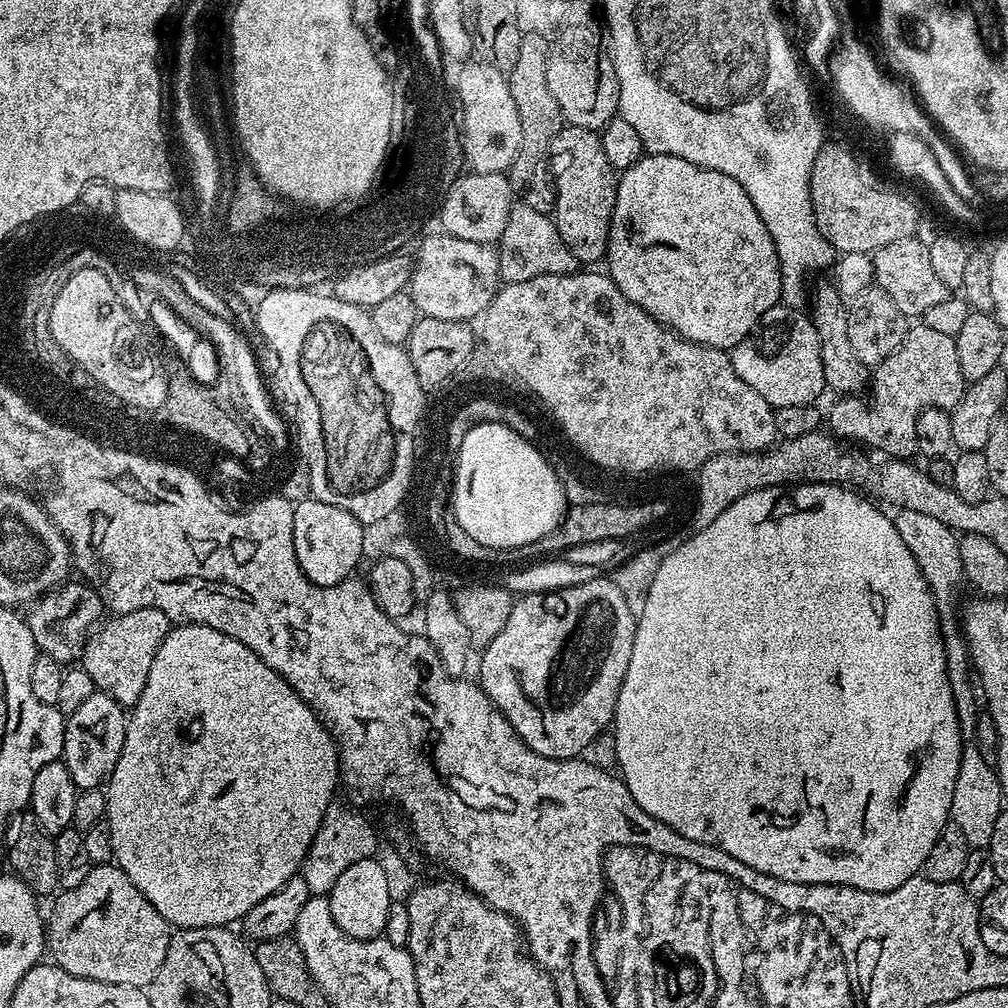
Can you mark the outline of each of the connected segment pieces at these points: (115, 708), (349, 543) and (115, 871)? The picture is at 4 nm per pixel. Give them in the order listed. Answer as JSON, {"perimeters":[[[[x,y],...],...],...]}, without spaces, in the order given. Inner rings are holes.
{"perimeters":[[[[104,692],[91,693],[76,709],[67,713],[64,721],[64,751],[62,759],[74,778],[77,789],[100,788],[118,766],[118,754],[122,754],[122,742],[128,729],[125,705]]],[[[315,498],[299,501],[292,510],[292,541],[294,542],[294,554],[298,558],[300,568],[306,574],[310,582],[325,588],[334,586],[338,582],[349,579],[352,572],[360,564],[360,555],[364,552],[365,525],[355,520],[350,513],[338,506],[330,506],[326,502]]],[[[115,863],[93,866],[90,874],[86,874],[86,879],[82,881],[82,886],[61,891],[55,900],[52,913],[47,913],[46,916],[46,952],[51,963],[66,970],[66,974],[90,978],[94,982],[141,990],[147,989],[154,982],[163,960],[166,959],[173,929],[168,920],[162,918],[158,910],[154,910],[154,906],[142,895],[138,886],[134,886],[134,882],[130,882],[128,875],[117,868]]]]}

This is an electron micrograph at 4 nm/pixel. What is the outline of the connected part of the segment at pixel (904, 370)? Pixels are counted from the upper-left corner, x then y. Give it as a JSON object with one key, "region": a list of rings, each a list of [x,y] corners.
{"region":[[[916,322],[909,327],[906,338],[902,338],[902,346],[871,369],[872,400],[863,404],[856,394],[837,399],[840,401],[826,412],[826,424],[845,441],[857,440],[860,444],[888,452],[884,454],[904,458],[909,455],[907,452],[917,451],[916,423],[919,416],[928,408],[956,408],[964,398],[965,387],[955,336],[930,330],[930,326]]]}

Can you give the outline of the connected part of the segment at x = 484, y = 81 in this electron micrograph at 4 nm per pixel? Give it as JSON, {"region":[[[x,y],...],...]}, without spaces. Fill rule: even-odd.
{"region":[[[468,62],[463,65],[460,77],[456,80],[454,92],[461,100],[462,110],[465,111],[465,152],[468,167],[473,172],[490,174],[491,172],[507,173],[514,158],[518,154],[518,146],[522,142],[522,122],[518,122],[518,106],[514,106],[514,98],[508,89],[508,78],[494,66],[483,62]]]}

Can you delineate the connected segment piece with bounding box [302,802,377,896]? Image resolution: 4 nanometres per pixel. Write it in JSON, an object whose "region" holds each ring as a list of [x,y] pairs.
{"region":[[[333,802],[326,810],[318,834],[314,834],[314,842],[310,842],[310,850],[302,865],[302,875],[311,895],[327,896],[334,882],[338,882],[349,866],[354,866],[354,862],[373,859],[376,855],[376,832],[371,822],[362,813],[340,802]]]}

